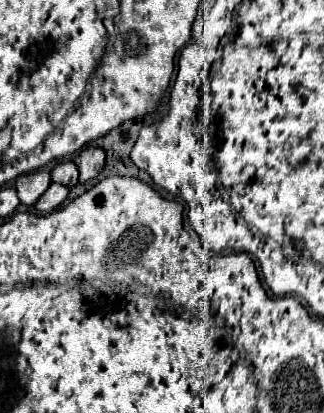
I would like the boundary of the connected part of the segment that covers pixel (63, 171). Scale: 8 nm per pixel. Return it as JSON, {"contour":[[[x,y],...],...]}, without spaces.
{"contour":[[[74,162],[58,164],[58,166],[54,166],[54,170],[50,174],[52,174],[52,182],[60,182],[68,188],[78,184],[78,168],[74,166]]]}

